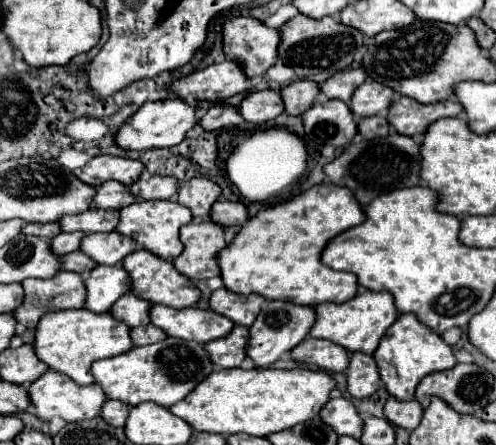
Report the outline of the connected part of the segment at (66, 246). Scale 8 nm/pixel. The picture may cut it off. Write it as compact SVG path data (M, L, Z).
M57 234L51 242L49 242L49 248L53 250L53 254L57 256L65 256L65 254L71 254L79 248L79 238L83 234Z

